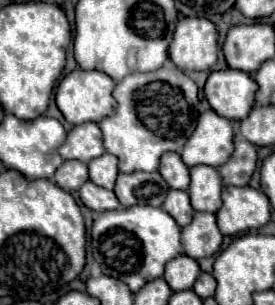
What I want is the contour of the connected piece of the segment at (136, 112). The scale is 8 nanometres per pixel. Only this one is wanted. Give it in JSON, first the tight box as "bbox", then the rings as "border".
{"bbox":[98,66,194,172],"border":[[[162,66],[154,72],[128,74],[116,84],[112,96],[116,98],[118,108],[98,126],[104,134],[106,152],[118,158],[120,172],[156,172],[160,156],[168,150],[180,154],[186,140],[194,132],[190,104],[186,102],[182,90],[178,86],[172,86],[170,80],[174,80],[172,70]]]}

